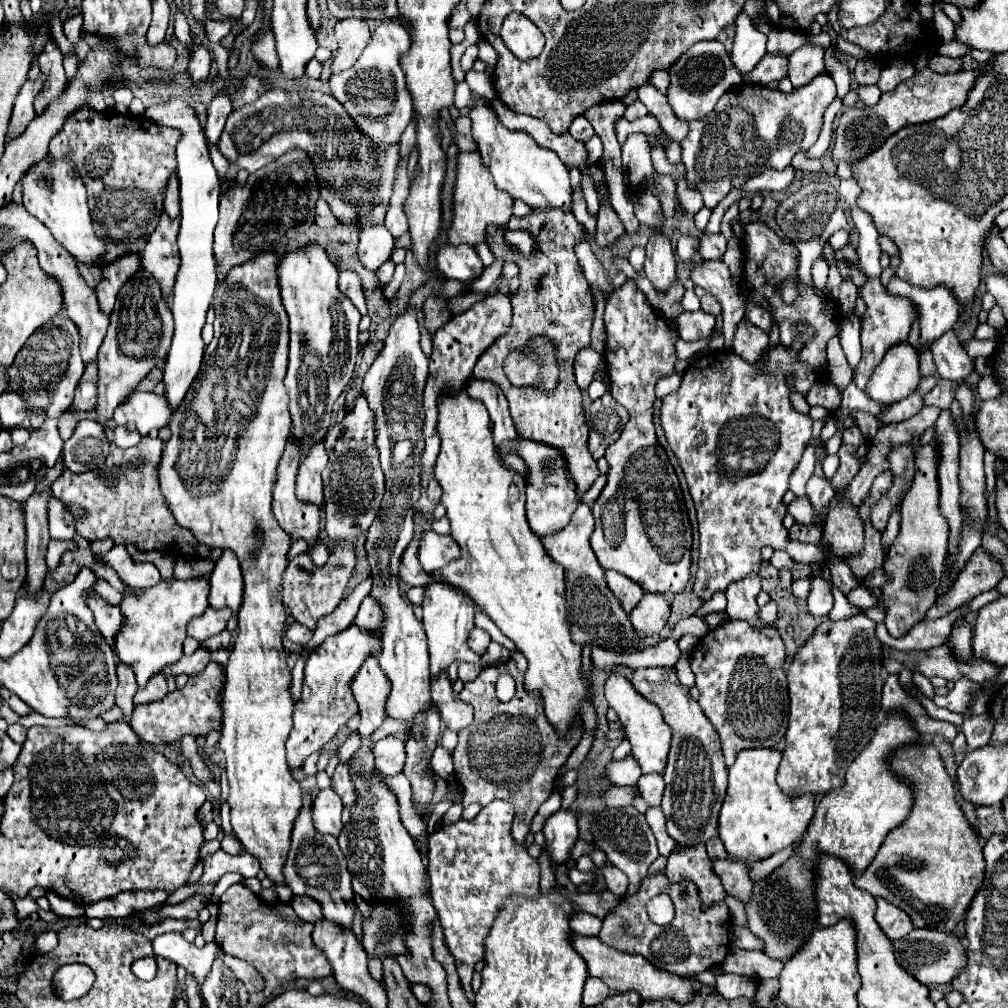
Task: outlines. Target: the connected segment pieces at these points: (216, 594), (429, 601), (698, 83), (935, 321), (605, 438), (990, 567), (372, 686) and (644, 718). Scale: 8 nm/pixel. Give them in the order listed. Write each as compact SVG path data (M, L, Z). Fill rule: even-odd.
M225 548L209 576L209 604L213 608L229 606L237 610L241 606L241 596L243 596L243 578L239 560L233 550Z
M431 582L425 586L423 626L425 626L425 634L429 642L433 676L437 676L437 672L441 672L441 668L447 668L453 660L483 666L483 658L475 654L471 648L467 648L467 636L475 626L473 620L475 620L475 606L471 596L463 588L455 588L443 582Z
M717 40L697 42L687 52L683 52L671 66L669 66L669 88L667 100L681 120L701 120L705 114L713 112L717 100L729 92L729 88L741 84L741 74L733 68L725 46Z
M943 284L931 290L911 290L909 300L919 304L921 344L929 346L943 332L951 330L961 314L959 298Z
M611 394L597 398L589 408L589 452L599 460L605 450L619 440L621 430L629 422L629 412L613 400Z
M977 548L977 552L965 562L951 592L939 596L935 606L929 608L927 618L941 618L949 614L961 604L973 600L977 594L995 588L1003 576L1005 572L1001 564L995 562L987 552L983 552L983 548Z
M375 654L369 656L363 662L363 666L357 672L357 676L353 676L349 688L353 692L353 698L359 704L361 722L359 722L357 732L363 738L369 738L373 734L373 730L385 718L385 710L383 708L385 708L385 700L389 696L389 680L381 672Z
M611 672L607 676L605 698L607 698L609 706L617 712L619 722L625 726L627 740L633 746L631 754L639 762L643 774L649 774L649 772L661 772L663 774L665 764L667 764L667 754L669 754L671 738L673 738L673 730L665 724L657 704L641 698L641 694L633 688L633 684L623 674L619 674L619 672Z

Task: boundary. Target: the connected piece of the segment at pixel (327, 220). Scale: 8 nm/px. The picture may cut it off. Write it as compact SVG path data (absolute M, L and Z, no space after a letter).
M317 200L317 204L315 204L315 224L321 228L339 226L339 220L335 220L335 216L331 214L329 204L325 200Z

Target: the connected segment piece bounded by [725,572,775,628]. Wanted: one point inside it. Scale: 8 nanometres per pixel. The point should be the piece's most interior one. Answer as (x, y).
(741, 596)

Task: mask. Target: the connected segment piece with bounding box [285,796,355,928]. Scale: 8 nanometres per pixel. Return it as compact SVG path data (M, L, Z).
M305 796L301 816L297 818L291 836L293 840L285 864L285 880L289 882L289 888L293 886L295 896L311 896L313 900L317 900L323 908L325 920L331 920L341 928L351 928L355 916L355 894L351 888L351 876L345 864L345 856L341 856L337 838L321 836L315 832L309 808L311 808L311 798Z

